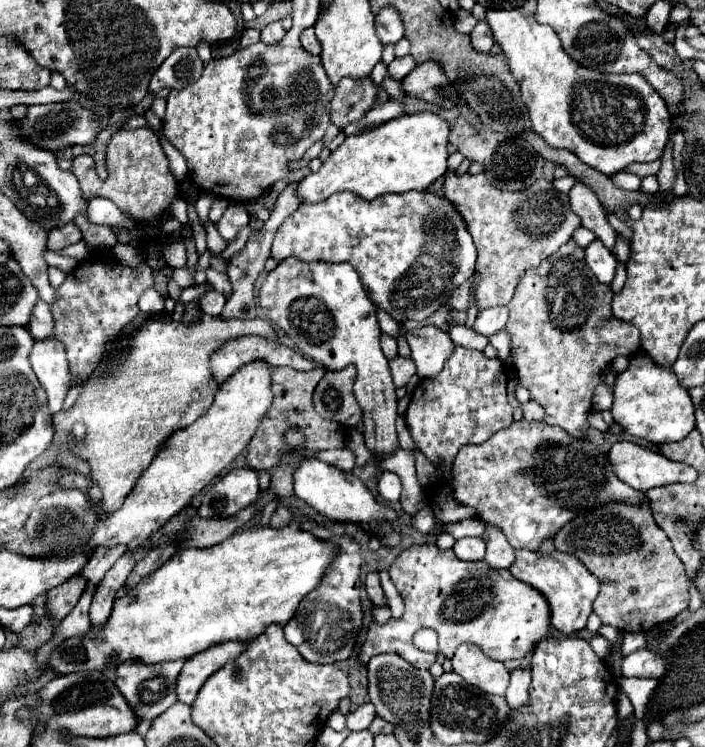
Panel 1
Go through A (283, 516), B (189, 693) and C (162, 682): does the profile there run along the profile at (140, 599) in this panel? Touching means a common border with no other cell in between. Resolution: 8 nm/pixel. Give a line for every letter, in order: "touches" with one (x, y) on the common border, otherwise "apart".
A: touches (283, 526)
B: touches (216, 644)
C: touches (149, 662)

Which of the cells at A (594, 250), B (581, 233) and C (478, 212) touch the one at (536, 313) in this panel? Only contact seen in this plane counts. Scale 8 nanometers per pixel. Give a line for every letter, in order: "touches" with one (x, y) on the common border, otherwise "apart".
A: touches (591, 270)
B: touches (576, 243)
C: touches (533, 265)

